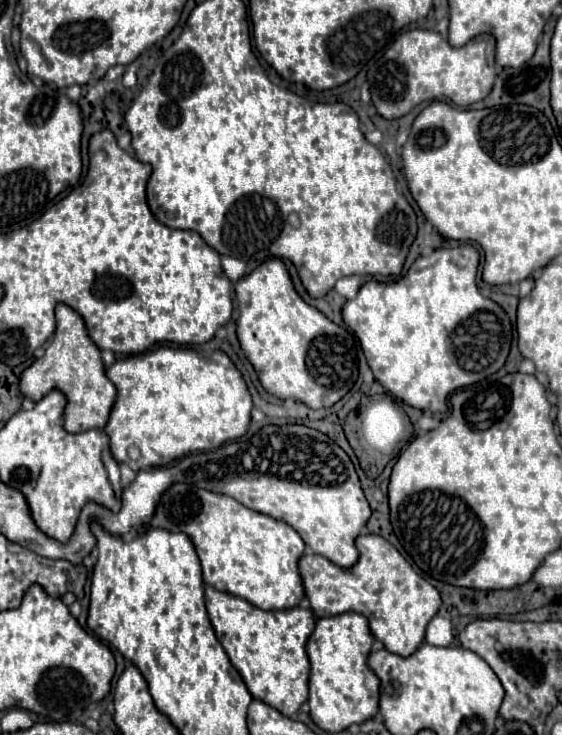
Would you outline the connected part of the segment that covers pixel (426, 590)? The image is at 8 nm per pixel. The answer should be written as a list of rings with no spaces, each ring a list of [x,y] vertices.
[[[361,534],[355,544],[359,560],[351,568],[339,568],[333,562],[325,562],[319,554],[303,554],[299,558],[299,574],[313,612],[319,618],[341,612],[359,612],[367,616],[371,634],[381,640],[389,652],[401,656],[413,654],[425,638],[427,622],[441,606],[439,592],[423,580],[385,538]]]

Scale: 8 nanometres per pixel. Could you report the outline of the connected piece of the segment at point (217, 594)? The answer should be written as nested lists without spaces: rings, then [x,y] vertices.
[[[205,586],[205,604],[217,640],[225,648],[231,664],[239,670],[251,696],[285,716],[295,716],[299,706],[307,700],[309,658],[305,642],[315,628],[313,612],[299,606],[265,612],[247,600],[213,586]]]

